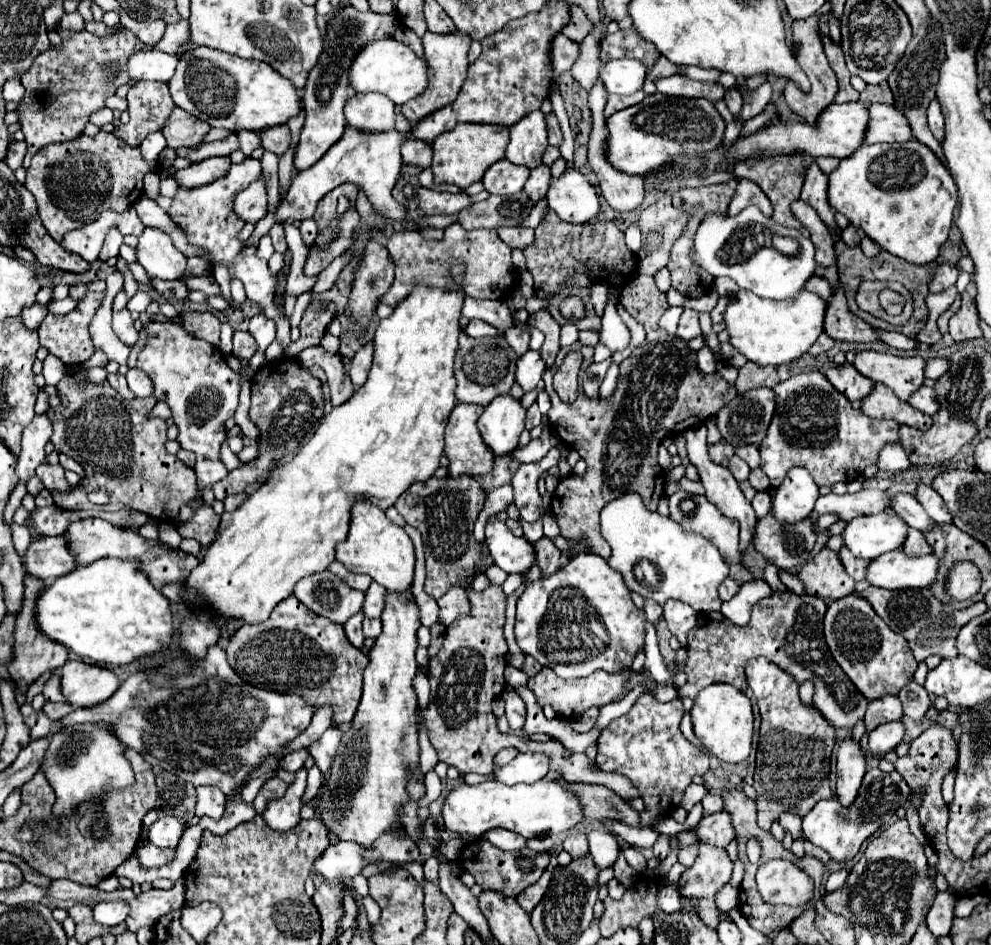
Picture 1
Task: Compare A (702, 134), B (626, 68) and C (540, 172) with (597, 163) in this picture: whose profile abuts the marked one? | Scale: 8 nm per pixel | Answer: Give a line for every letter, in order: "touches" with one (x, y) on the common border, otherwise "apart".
A: touches (605, 157)
B: touches (603, 86)
C: apart

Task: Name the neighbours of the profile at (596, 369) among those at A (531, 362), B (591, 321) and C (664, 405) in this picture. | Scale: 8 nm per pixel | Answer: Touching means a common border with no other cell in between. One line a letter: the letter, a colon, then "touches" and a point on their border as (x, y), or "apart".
A: apart
B: apart
C: touches (585, 393)

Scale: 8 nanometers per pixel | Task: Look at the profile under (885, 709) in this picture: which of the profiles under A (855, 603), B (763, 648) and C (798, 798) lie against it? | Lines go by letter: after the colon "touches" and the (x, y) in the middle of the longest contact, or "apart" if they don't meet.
A: touches (883, 695)
B: touches (865, 711)
C: apart

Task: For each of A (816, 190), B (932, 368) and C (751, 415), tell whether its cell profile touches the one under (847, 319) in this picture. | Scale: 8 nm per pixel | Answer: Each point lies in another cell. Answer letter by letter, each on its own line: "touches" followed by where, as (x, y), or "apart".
A: apart
B: apart
C: apart

